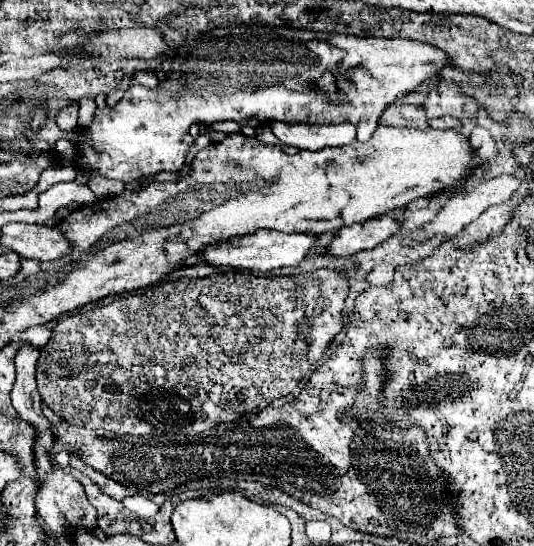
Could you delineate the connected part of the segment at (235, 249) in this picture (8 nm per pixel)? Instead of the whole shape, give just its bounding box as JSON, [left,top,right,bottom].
[199,230,317,272]

